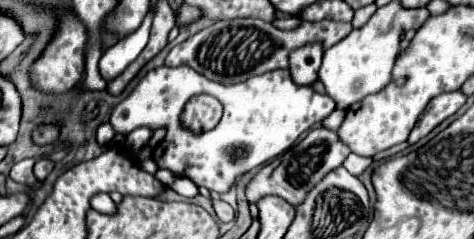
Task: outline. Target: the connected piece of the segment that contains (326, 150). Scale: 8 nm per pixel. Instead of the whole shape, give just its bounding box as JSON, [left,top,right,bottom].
[246,127,350,205]

